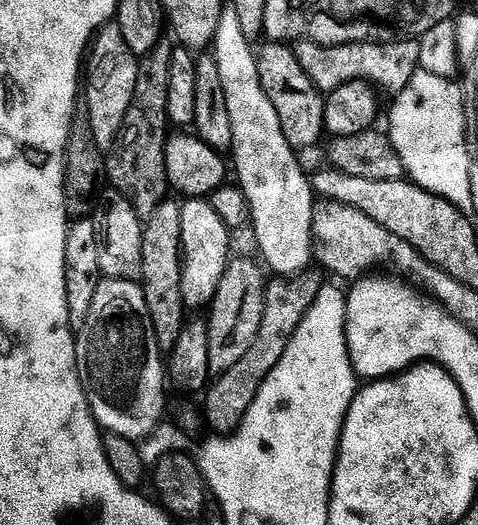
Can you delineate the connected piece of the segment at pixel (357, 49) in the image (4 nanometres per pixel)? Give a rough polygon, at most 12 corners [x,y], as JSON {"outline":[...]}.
{"outline":[[419,41],[295,43],[316,89],[408,86]]}

